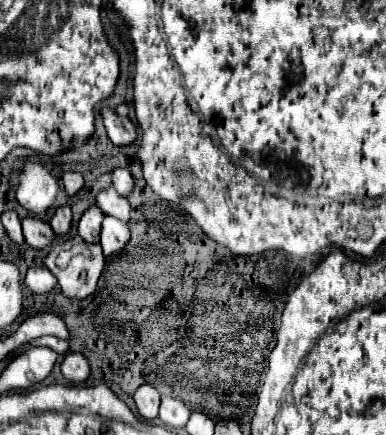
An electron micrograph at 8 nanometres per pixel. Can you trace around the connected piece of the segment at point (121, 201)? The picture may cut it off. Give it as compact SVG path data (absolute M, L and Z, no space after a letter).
M113 187L99 191L97 195L97 205L105 211L105 215L111 215L123 223L129 223L131 219L131 205L125 197L121 197L117 191L113 191Z

